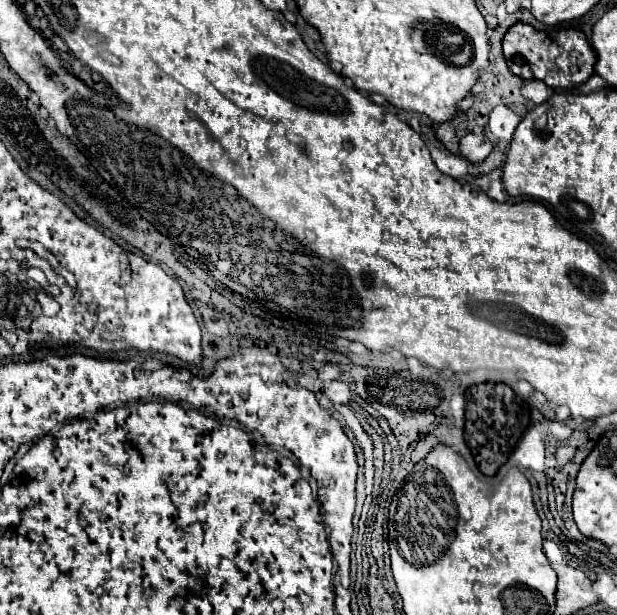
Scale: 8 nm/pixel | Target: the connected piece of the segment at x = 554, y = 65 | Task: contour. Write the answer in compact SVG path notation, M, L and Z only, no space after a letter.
M525 22L513 24L503 36L503 56L509 70L519 78L535 78L549 88L573 88L593 74L595 52L583 32L575 28L559 28L553 32L539 32Z

